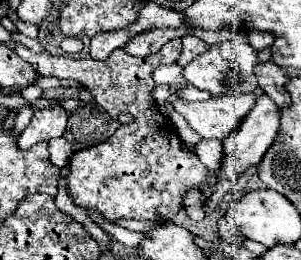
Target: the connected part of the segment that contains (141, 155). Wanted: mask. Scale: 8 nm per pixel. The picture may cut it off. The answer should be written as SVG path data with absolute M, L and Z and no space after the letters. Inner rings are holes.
M180 39L168 41L160 51L146 57L128 55L124 47L120 47L118 51L112 51L104 63L90 57L78 61L70 55L60 57L50 53L34 53L20 43L16 45L16 53L42 77L80 81L112 119L118 119L120 113L132 115L132 121L122 123L104 143L82 149L70 157L68 191L76 205L96 209L108 221L130 217L170 223L182 209L184 195L192 187L200 189L208 183L210 171L200 163L196 153L184 149L182 139L152 99L152 91L156 87L152 73L158 65L176 63L182 53Z

